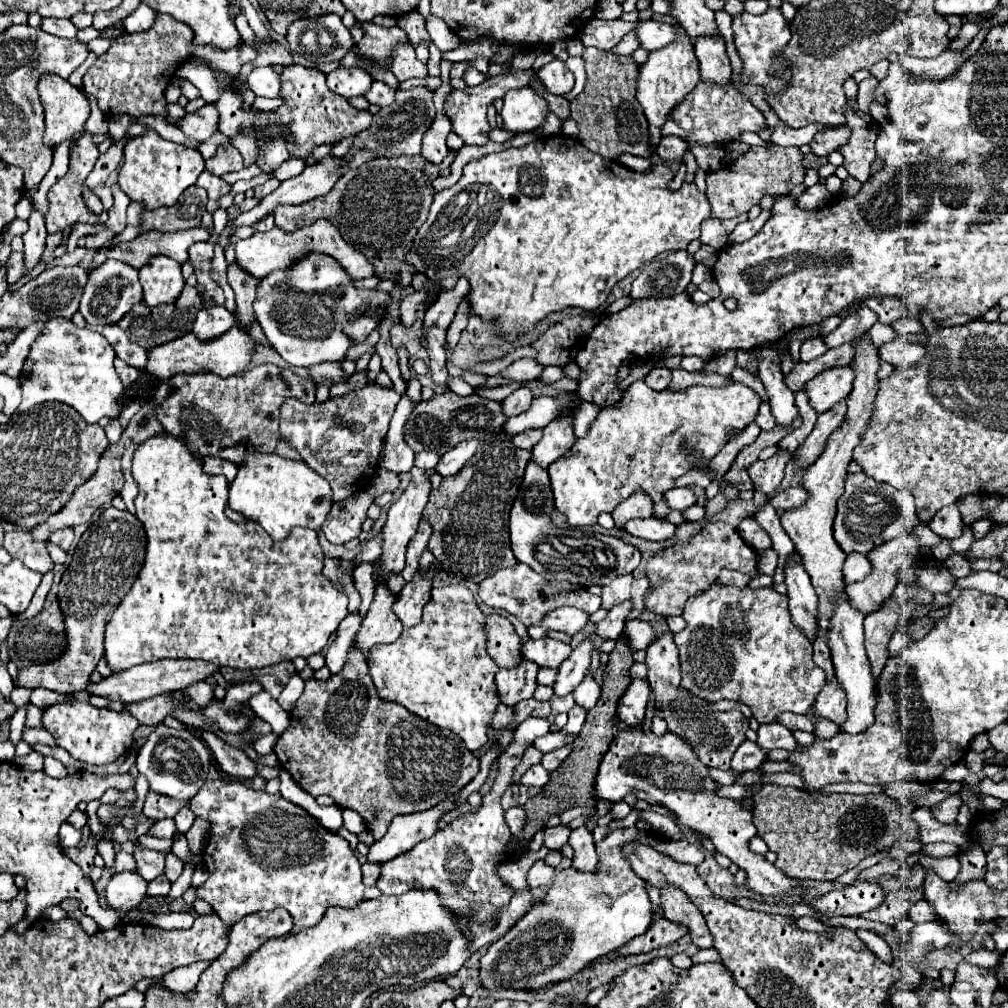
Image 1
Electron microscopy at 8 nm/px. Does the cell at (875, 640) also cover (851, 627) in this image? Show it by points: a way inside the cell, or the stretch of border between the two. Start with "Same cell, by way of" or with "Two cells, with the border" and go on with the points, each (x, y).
Two cells, with the border (865, 617), (863, 623), (864, 646), (868, 660), (871, 662), (871, 673), (875, 687)

